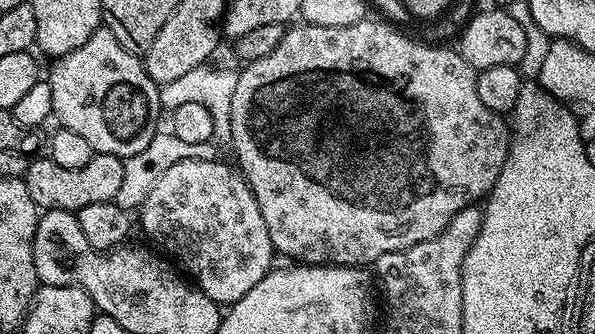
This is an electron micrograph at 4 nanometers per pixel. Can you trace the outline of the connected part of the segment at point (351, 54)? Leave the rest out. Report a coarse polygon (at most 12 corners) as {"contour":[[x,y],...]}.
{"contour":[[366,17],[244,64],[276,254],[364,268],[488,196],[510,124]]}

